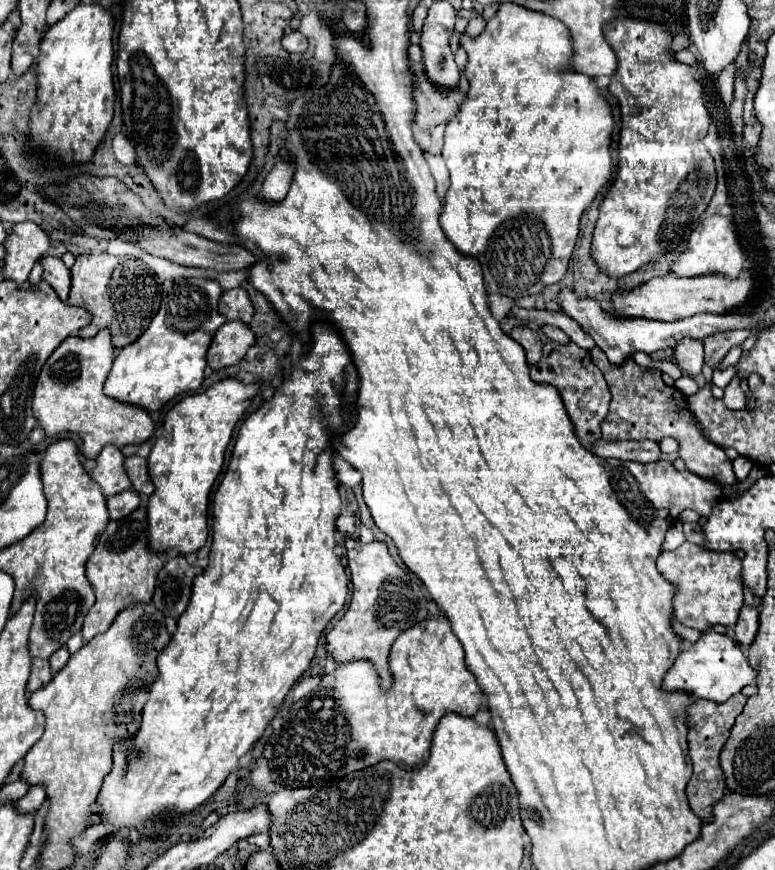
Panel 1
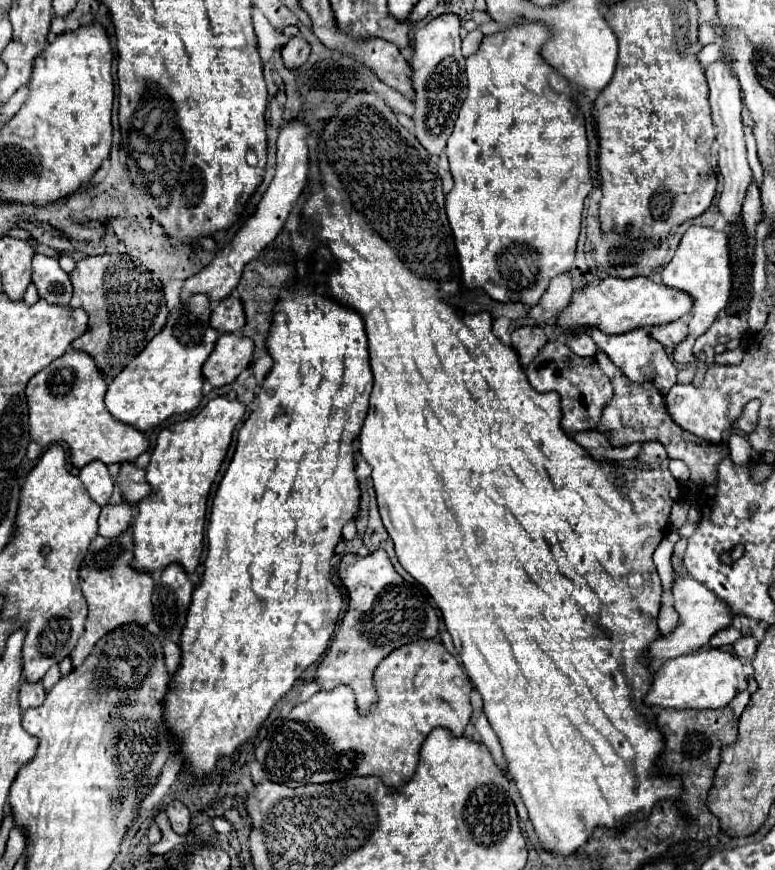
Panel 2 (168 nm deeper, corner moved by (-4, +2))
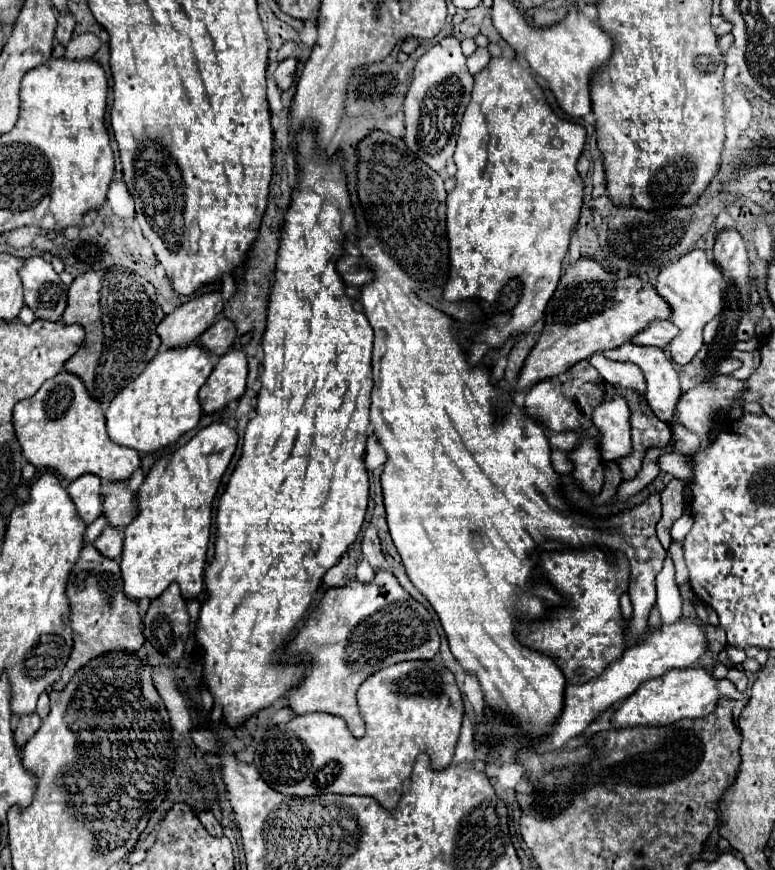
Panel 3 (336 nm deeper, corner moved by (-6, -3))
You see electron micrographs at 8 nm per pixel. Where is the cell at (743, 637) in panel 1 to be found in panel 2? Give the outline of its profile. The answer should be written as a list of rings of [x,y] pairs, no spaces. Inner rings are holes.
[[[754,634],[740,636],[740,638],[734,642],[734,652],[736,652],[740,658],[752,658],[754,652],[756,652],[756,646],[758,646],[758,640],[756,640]]]

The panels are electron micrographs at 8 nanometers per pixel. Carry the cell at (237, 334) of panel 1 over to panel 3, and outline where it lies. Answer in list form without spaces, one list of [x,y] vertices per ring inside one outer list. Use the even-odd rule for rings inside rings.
[[[228,351],[224,357],[218,359],[214,371],[210,373],[208,381],[202,385],[198,399],[202,405],[202,413],[218,413],[230,401],[240,399],[246,389],[246,355],[242,351]]]

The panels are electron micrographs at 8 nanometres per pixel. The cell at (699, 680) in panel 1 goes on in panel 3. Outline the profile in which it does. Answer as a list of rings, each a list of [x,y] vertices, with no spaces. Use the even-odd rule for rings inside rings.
[[[672,669],[662,677],[644,681],[636,693],[632,693],[614,713],[612,713],[612,727],[626,729],[626,727],[648,727],[648,725],[672,725],[672,721],[680,719],[696,719],[704,717],[714,711],[714,705],[720,697],[728,699],[742,699],[742,693],[728,681],[716,681],[704,669]]]

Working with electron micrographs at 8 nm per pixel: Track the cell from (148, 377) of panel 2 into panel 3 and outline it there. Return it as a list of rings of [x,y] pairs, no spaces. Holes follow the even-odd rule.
[[[192,343],[188,347],[180,349],[164,349],[160,351],[140,377],[136,377],[128,387],[124,387],[110,403],[106,411],[108,421],[108,437],[122,447],[130,447],[140,453],[156,453],[168,445],[174,445],[184,433],[192,431],[198,425],[198,419],[202,415],[200,403],[198,403],[198,391],[206,383],[208,375],[212,373],[212,361],[206,349],[200,349],[198,343]]]

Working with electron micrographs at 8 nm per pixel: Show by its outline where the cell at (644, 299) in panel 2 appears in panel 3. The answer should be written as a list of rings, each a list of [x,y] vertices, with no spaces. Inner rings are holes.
[[[580,257],[564,271],[558,289],[548,301],[544,313],[544,331],[532,353],[526,357],[516,381],[516,393],[568,371],[576,361],[588,359],[594,353],[620,347],[622,343],[630,341],[632,335],[646,329],[652,321],[670,315],[670,305],[650,283],[644,283],[638,277],[612,281],[610,275],[602,275],[602,265],[598,261],[592,257]]]

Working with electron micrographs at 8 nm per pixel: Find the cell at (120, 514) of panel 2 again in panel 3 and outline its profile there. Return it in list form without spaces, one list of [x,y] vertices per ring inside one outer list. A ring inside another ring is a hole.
[[[106,527],[102,531],[102,535],[94,541],[94,547],[98,553],[102,553],[108,559],[116,559],[122,553],[122,537],[118,533],[118,529],[114,527]]]

